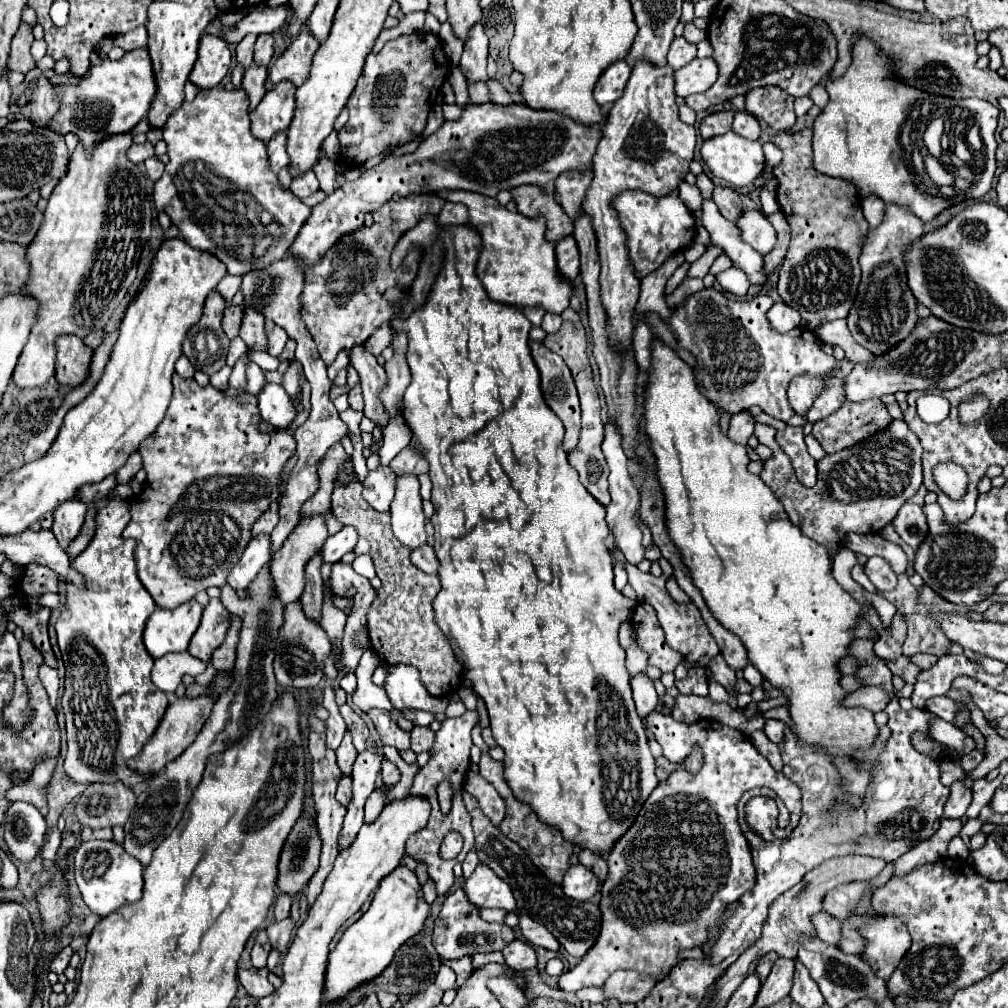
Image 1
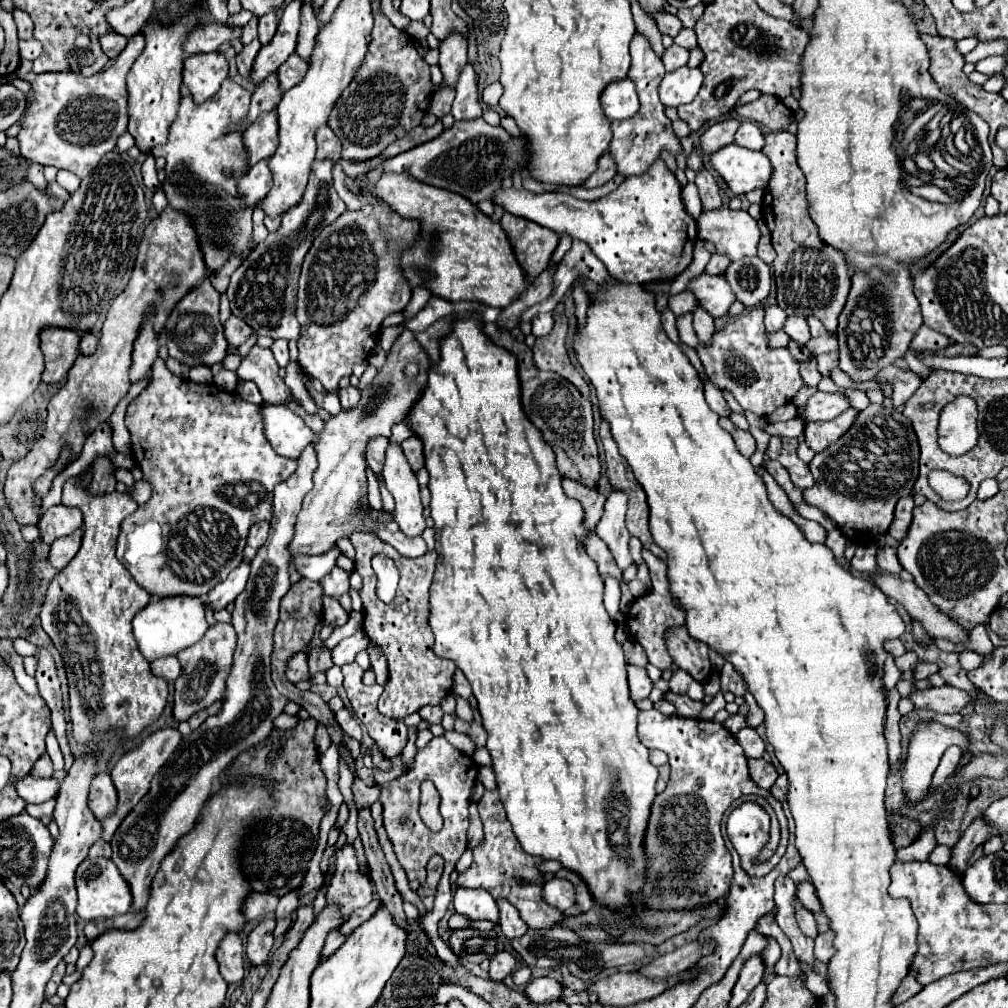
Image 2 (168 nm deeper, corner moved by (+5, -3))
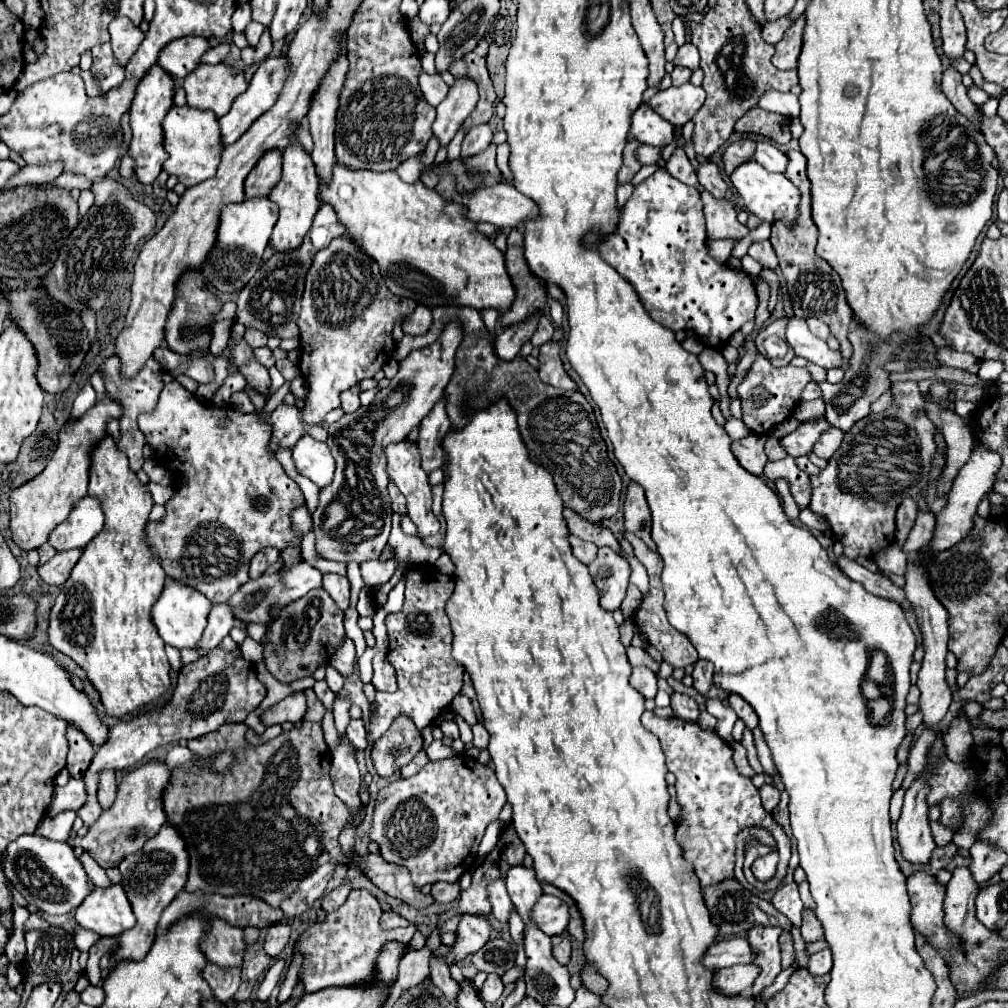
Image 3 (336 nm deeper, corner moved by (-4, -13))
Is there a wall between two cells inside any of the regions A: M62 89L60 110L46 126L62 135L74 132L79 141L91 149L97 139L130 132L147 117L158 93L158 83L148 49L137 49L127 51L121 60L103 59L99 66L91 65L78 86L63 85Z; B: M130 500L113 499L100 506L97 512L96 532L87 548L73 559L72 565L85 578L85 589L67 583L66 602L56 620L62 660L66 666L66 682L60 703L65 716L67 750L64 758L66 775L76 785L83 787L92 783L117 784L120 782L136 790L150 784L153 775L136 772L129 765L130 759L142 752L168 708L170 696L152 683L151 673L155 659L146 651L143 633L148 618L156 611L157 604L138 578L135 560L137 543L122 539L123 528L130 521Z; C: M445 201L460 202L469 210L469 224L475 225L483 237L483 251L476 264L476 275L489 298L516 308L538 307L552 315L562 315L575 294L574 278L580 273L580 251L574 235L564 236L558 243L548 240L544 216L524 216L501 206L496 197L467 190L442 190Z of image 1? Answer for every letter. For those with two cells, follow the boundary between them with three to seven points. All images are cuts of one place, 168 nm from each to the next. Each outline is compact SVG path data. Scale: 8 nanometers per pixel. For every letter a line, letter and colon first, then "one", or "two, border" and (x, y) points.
A: one
B: one
C: two, border (556, 243), (554, 248), (558, 269), (571, 281)

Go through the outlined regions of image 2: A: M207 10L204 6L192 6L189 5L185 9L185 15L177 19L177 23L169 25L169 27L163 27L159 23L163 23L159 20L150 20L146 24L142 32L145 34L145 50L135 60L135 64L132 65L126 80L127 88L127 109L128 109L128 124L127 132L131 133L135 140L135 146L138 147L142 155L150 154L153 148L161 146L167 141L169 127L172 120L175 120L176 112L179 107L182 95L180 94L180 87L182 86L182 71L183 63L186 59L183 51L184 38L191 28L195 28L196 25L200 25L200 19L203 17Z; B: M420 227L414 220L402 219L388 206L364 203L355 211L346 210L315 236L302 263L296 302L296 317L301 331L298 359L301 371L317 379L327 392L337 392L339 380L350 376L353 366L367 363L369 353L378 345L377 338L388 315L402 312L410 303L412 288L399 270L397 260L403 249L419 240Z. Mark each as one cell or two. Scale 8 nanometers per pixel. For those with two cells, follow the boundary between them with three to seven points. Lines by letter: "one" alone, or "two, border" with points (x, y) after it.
A: one
B: one

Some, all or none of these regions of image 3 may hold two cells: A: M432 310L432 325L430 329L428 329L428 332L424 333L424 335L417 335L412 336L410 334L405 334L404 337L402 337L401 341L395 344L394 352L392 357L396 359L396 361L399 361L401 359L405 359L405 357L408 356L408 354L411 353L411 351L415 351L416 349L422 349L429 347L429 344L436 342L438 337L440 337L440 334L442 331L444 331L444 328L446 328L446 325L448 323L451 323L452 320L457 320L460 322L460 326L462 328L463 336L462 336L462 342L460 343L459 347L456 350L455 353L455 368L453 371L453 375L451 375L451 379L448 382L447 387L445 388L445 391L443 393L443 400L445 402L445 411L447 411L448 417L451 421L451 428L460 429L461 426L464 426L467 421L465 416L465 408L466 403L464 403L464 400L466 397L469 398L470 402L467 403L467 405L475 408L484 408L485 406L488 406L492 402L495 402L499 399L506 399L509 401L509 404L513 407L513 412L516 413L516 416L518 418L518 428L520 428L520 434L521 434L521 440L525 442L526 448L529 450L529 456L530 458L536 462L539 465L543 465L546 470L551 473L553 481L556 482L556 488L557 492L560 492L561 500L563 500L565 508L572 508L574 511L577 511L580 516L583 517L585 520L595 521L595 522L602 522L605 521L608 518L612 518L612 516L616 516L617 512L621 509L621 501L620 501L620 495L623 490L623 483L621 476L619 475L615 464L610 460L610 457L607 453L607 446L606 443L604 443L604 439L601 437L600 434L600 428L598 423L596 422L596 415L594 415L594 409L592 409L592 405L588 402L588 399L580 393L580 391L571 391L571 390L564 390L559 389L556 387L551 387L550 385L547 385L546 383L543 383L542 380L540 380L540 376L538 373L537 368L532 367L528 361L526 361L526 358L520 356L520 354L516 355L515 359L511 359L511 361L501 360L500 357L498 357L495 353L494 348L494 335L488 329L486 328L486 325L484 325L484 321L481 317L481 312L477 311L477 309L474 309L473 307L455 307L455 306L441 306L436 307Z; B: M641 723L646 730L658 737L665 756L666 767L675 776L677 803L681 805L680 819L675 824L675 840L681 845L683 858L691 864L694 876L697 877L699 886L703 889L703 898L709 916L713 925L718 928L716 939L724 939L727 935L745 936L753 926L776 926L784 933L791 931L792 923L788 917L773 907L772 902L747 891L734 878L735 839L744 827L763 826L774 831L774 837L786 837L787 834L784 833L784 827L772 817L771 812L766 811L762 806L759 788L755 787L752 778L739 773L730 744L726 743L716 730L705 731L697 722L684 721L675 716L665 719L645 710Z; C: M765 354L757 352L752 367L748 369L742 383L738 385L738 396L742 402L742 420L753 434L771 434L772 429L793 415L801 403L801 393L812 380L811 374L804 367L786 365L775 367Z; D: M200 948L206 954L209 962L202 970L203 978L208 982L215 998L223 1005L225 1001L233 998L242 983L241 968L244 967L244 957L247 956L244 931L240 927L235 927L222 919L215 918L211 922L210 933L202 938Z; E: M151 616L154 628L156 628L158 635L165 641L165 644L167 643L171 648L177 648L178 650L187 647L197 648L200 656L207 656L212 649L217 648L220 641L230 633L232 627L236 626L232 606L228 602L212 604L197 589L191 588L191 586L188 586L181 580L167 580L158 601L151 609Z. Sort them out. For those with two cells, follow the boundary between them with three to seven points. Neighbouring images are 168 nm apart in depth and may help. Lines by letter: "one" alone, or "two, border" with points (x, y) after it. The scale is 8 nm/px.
A: one
B: two, border (733, 878), (728, 877), (717, 884), (708, 885), (703, 890)
C: one
D: two, border (209, 962), (211, 961), (221, 966), (238, 966), (240, 968)
E: two, border (213, 604), (206, 617), (206, 625), (197, 647)

